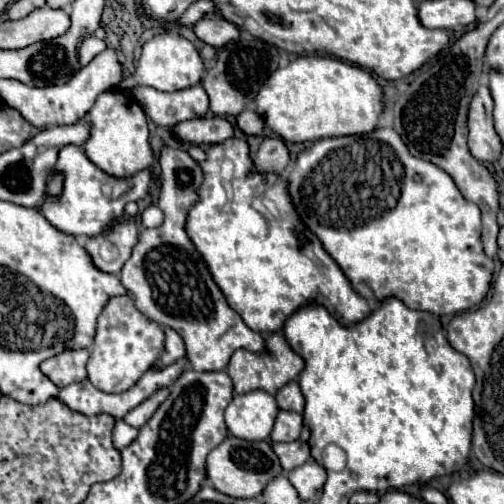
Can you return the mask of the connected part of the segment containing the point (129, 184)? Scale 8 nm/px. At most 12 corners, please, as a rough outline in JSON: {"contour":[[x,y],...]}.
{"contour":[[79,146],[59,150],[59,196],[41,212],[59,230],[97,236],[147,197],[149,170],[109,176]]}

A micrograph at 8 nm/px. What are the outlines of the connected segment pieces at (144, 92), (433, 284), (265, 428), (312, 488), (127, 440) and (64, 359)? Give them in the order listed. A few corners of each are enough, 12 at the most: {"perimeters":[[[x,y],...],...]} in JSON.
{"perimeters":[[[201,84],[177,92],[147,86],[131,92],[157,126],[201,118]],[[393,128],[289,174],[351,286],[435,316],[481,304],[481,210]],[[269,392],[235,394],[225,408],[233,436],[267,440],[279,406]],[[315,460],[293,468],[287,478],[301,500],[315,500],[325,468]],[[116,420],[113,444],[123,450],[137,438],[139,430]],[[65,350],[41,364],[57,386],[87,378],[87,350]]]}

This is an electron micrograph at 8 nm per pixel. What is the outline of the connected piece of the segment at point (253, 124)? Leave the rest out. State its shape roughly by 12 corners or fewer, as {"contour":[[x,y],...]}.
{"contour":[[253,110],[239,114],[237,126],[245,134],[261,134],[263,118]]}

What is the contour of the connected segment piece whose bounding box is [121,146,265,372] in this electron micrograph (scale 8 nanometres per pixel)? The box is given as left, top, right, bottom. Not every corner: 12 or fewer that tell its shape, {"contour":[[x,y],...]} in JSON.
{"contour":[[161,146],[165,222],[121,282],[183,338],[193,370],[265,340],[229,308],[183,228],[201,168]]}

